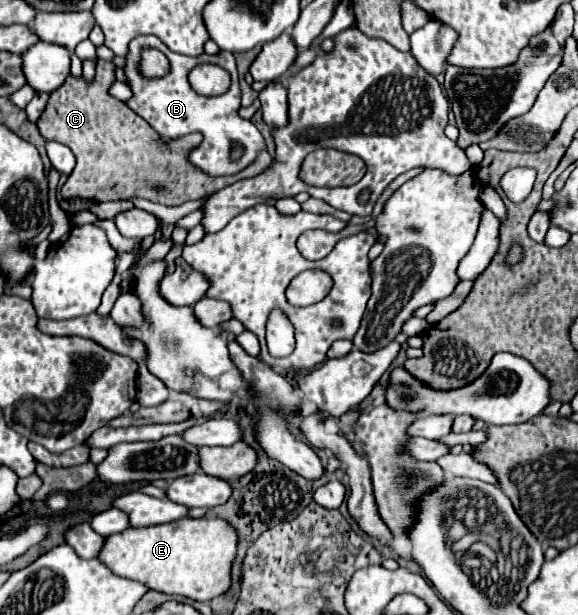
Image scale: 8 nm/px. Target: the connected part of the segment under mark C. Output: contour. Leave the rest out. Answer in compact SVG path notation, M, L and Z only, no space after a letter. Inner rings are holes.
M97 61L97 75L91 83L85 83L83 77L67 77L61 89L53 91L45 111L41 113L37 127L47 141L59 141L67 145L75 157L77 165L67 177L61 195L63 197L83 197L91 201L117 201L129 197L143 197L161 205L181 205L185 201L203 199L209 193L215 193L233 181L241 181L265 171L271 165L271 155L261 151L257 159L243 171L235 175L211 177L197 169L189 161L189 153L201 145L201 135L191 133L179 137L179 141L161 141L155 129L137 113L133 113L123 101L109 95L113 83L115 65L111 61ZM101 99L103 99L103 141L101 141ZM161 185L161 191L155 187Z

